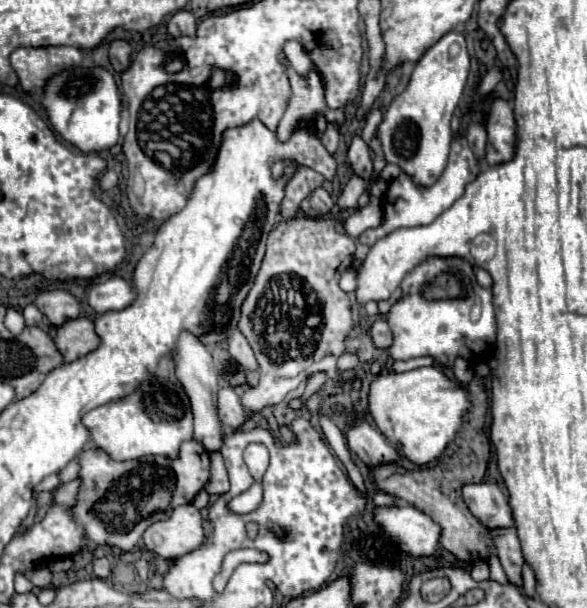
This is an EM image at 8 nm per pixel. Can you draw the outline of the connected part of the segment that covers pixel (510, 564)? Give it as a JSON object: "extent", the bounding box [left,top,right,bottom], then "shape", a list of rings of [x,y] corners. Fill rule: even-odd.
{"extent":[493,529,523,587],"shape":[[[495,529],[493,531],[493,541],[495,541],[495,551],[497,557],[507,573],[507,579],[511,585],[521,587],[523,585],[523,555],[521,555],[521,545],[517,541],[515,529]]]}

